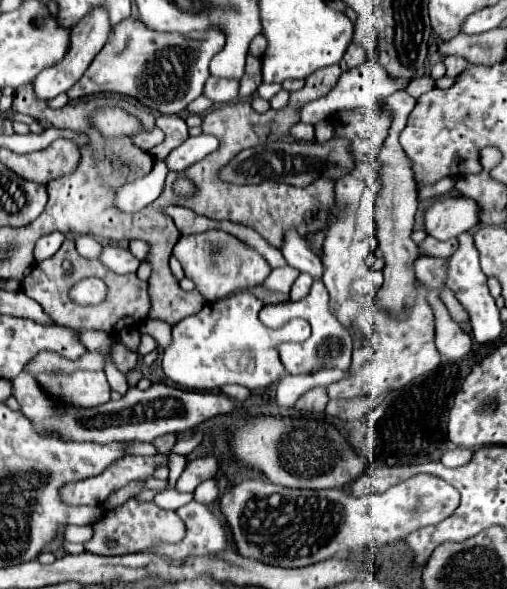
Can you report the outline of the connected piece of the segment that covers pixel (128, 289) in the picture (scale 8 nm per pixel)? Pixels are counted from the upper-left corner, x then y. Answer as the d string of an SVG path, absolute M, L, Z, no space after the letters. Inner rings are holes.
M66 239L64 245L58 249L56 255L40 261L34 265L32 273L24 279L24 285L22 285L22 291L32 297L34 301L38 301L42 305L42 309L54 319L58 321L60 325L64 327L70 327L70 329L104 329L108 333L118 333L120 329L124 327L130 327L130 325L138 325L142 321L148 319L148 311L152 307L152 299L148 299L148 283L146 281L140 281L136 277L136 273L128 273L128 275L116 275L112 271L108 271L100 261L96 259L84 259L76 253L74 249L74 241L72 239ZM68 259L72 263L72 269L70 271L64 271L62 269L62 261ZM84 277L100 277L106 285L108 285L108 297L104 303L96 305L96 307L80 307L80 305L74 305L70 299L68 299L68 289L84 279Z

